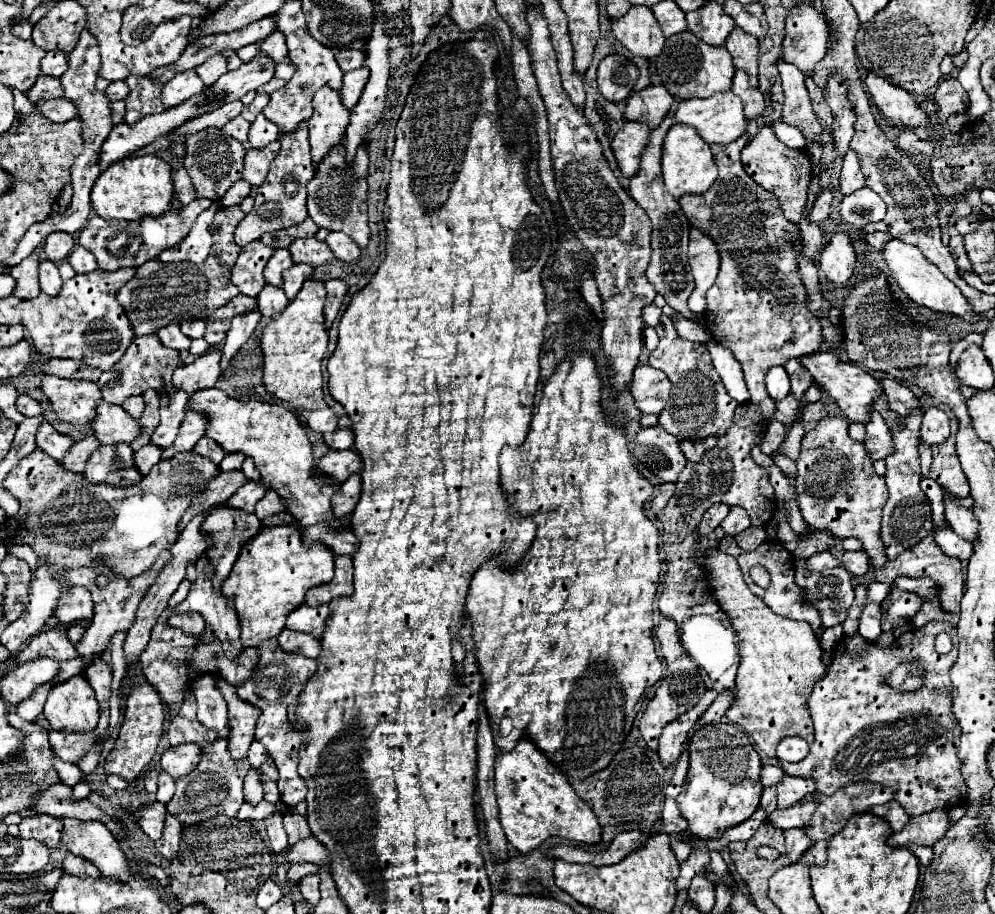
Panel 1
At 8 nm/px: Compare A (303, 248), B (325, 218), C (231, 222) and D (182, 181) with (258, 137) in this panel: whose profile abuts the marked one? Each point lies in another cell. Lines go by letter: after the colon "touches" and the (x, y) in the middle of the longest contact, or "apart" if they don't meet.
A: apart
B: apart
C: apart
D: apart

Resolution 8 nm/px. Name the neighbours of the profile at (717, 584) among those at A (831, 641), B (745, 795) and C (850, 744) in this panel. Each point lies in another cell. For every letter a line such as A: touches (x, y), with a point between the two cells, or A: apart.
A: touches (820, 644)
B: touches (743, 729)
C: touches (809, 710)

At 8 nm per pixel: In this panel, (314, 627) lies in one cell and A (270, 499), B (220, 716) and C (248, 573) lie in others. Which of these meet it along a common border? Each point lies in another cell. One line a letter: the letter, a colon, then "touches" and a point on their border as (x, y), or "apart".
A: apart
B: apart
C: touches (290, 613)

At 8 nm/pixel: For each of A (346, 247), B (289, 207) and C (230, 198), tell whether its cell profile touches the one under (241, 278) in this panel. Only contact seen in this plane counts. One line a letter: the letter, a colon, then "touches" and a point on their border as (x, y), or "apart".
A: apart
B: touches (250, 242)
C: apart

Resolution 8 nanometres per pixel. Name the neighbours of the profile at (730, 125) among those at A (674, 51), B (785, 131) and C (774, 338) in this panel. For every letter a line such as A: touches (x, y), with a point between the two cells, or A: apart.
A: touches (703, 97)
B: apart
C: touches (728, 142)

